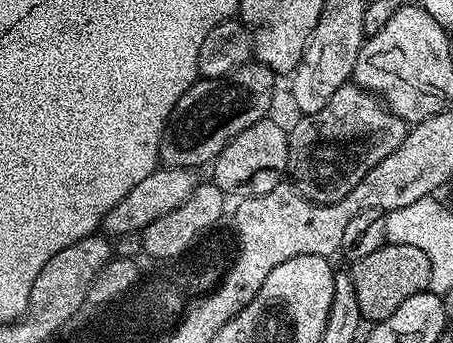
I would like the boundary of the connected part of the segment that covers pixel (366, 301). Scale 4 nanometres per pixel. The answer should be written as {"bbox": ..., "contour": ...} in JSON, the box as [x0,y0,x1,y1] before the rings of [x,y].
{"bbox":[350,242,431,324],"contour":[[[386,242],[381,249],[373,249],[373,253],[354,260],[350,267],[353,290],[357,292],[357,305],[361,305],[364,320],[372,324],[380,323],[389,317],[389,313],[397,310],[397,305],[409,301],[409,297],[428,290],[431,286],[429,257],[425,257],[425,253],[413,245]]]}

